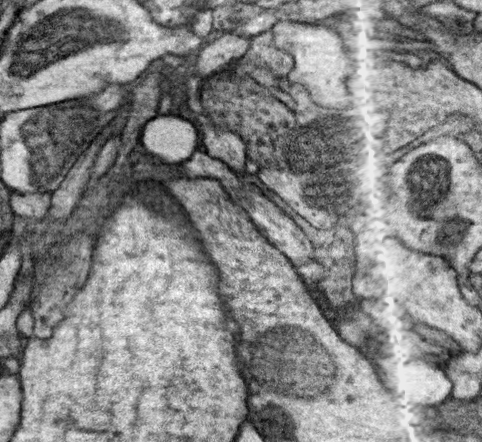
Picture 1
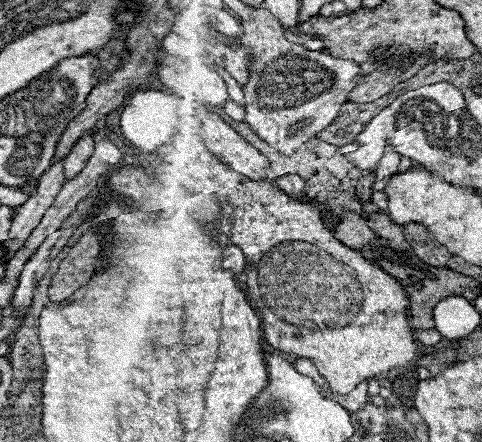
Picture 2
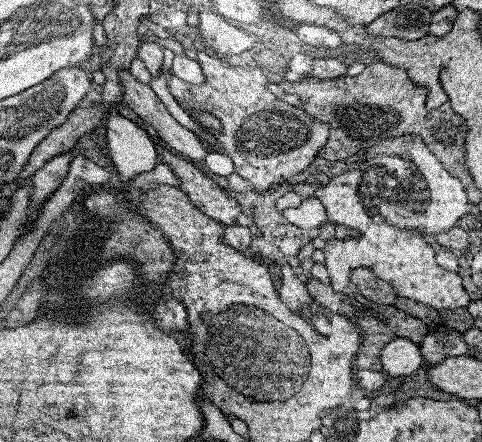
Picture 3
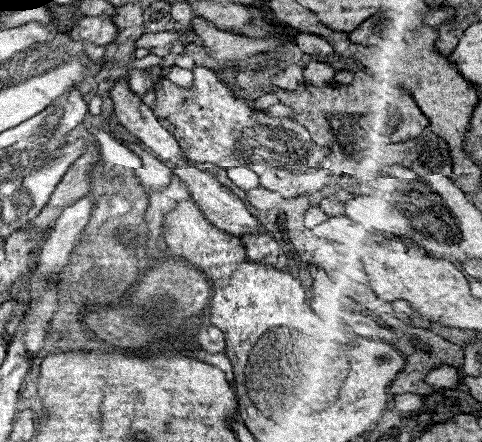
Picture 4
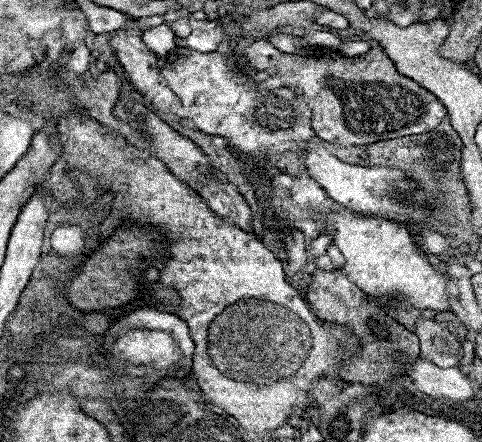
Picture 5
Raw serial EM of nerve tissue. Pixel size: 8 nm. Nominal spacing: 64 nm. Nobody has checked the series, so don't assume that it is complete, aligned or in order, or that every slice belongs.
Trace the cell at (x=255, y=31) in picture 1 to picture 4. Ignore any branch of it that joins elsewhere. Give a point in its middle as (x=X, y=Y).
(x=150, y=41)

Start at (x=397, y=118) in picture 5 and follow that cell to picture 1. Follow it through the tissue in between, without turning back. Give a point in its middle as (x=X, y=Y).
(x=422, y=97)

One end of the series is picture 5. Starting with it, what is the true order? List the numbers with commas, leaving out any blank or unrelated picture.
5, 4, 3, 2, 1

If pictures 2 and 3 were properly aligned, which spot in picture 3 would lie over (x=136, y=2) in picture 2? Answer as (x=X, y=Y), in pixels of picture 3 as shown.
(x=114, y=29)

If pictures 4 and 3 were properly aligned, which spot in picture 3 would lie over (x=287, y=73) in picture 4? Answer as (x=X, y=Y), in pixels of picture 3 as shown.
(x=287, y=66)

